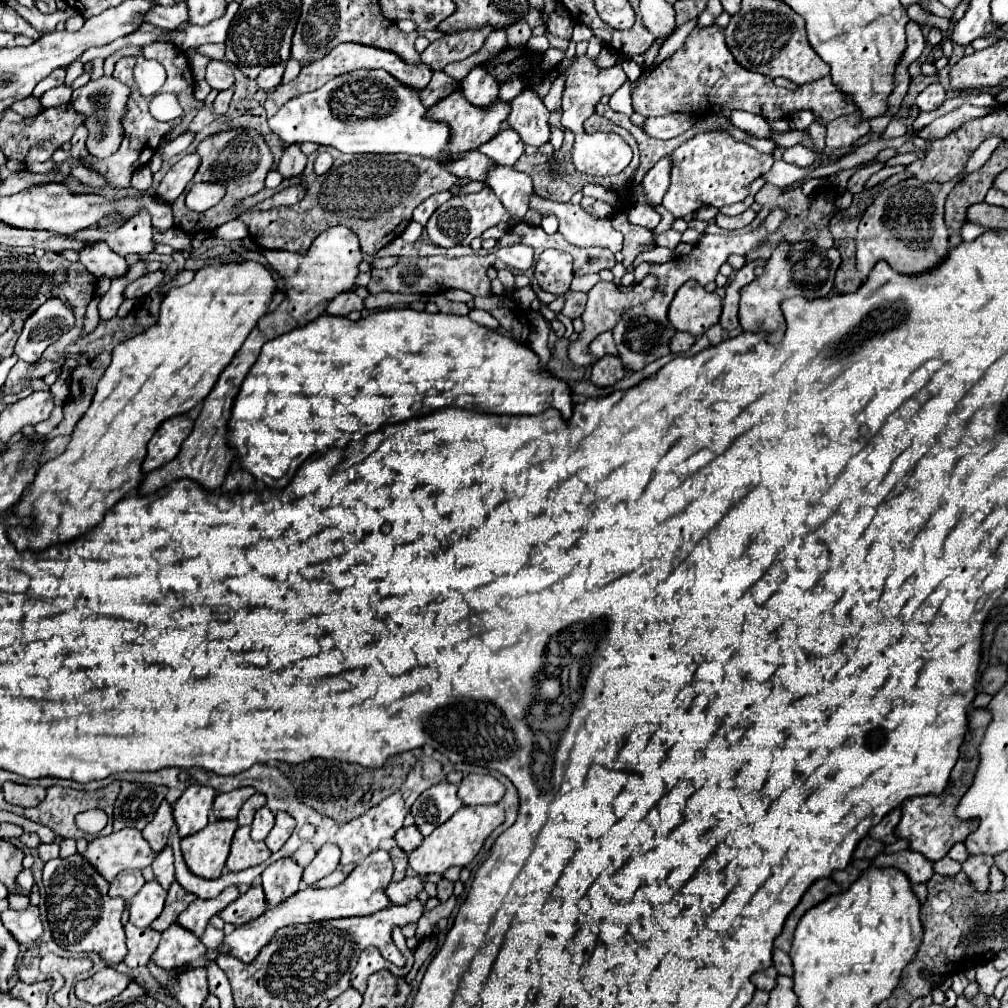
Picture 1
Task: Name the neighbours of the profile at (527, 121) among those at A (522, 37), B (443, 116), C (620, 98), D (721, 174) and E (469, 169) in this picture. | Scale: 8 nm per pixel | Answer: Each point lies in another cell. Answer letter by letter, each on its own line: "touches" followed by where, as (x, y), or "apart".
A: apart
B: touches (508, 112)
C: apart
D: apart
E: apart

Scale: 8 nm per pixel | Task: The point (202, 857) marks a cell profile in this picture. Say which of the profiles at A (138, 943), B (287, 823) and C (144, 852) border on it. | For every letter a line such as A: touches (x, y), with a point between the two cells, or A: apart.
A: apart
B: apart
C: apart

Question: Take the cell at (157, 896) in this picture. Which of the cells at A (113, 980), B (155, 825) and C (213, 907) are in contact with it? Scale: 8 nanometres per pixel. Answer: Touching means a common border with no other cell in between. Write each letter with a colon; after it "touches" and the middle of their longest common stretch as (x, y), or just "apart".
A: apart
B: apart
C: apart

